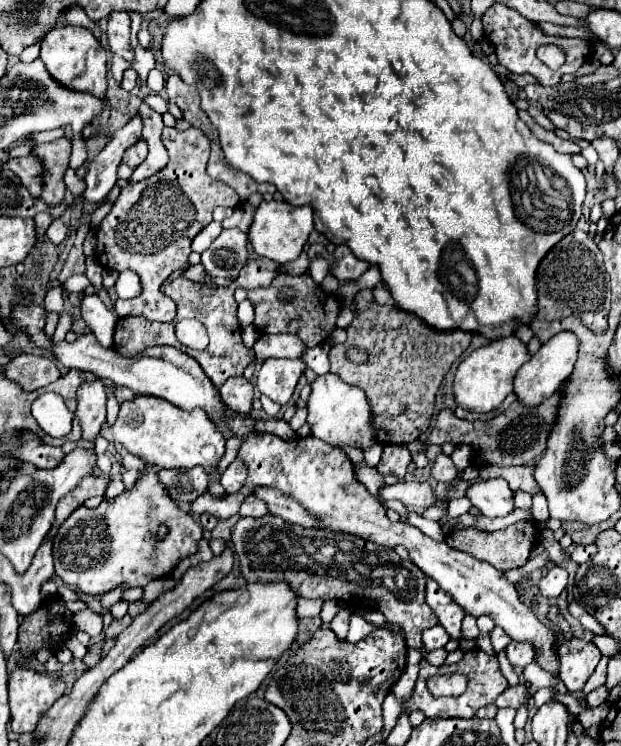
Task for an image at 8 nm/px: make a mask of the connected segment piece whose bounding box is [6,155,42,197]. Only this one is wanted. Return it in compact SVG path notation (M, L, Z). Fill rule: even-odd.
M32 155L10 159L6 165L8 165L12 171L16 171L16 175L22 179L22 183L30 189L30 193L32 193L34 197L40 195L42 169L40 169L40 163L38 163Z

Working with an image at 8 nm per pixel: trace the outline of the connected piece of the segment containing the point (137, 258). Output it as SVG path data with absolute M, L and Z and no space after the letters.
M164 127L162 143L170 155L168 165L156 175L124 187L96 233L96 259L100 265L112 271L130 269L142 283L142 293L138 297L117 299L114 303L114 311L120 318L140 316L151 321L172 321L176 317L176 305L160 291L162 283L174 271L188 269L188 257L192 253L190 243L212 221L212 211L218 205L238 205L238 195L232 187L208 177L206 161L210 155L210 141L200 129L190 127L180 131L176 127Z

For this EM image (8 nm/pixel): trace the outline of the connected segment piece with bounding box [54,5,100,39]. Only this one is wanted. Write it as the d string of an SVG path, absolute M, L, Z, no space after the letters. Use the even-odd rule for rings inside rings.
M70 5L70 7L66 7L60 15L58 15L58 19L56 19L56 23L54 23L54 27L60 27L60 25L82 25L82 27L88 27L98 39L100 39L100 29L98 29L98 25L96 25L96 21L92 21L86 13L84 13L84 9L80 7L80 5Z

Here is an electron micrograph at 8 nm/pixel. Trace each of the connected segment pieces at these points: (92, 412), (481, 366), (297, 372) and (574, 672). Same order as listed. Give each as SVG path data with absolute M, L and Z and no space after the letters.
M88 381L80 385L80 391L76 391L76 417L80 419L82 437L80 441L94 443L100 431L100 425L106 419L106 391L100 381Z
M508 335L496 341L490 341L488 345L472 351L456 371L454 379L454 395L460 407L474 411L474 413L490 413L494 411L506 397L512 393L512 383L518 373L518 369L530 359L528 347L516 337Z
M270 357L262 363L256 385L262 395L268 395L278 405L286 405L304 371L306 371L306 363L302 359Z
M582 639L564 641L558 647L558 655L560 655L558 677L568 687L570 693L582 691L582 687L586 685L588 677L594 673L602 657L600 649L594 643Z

